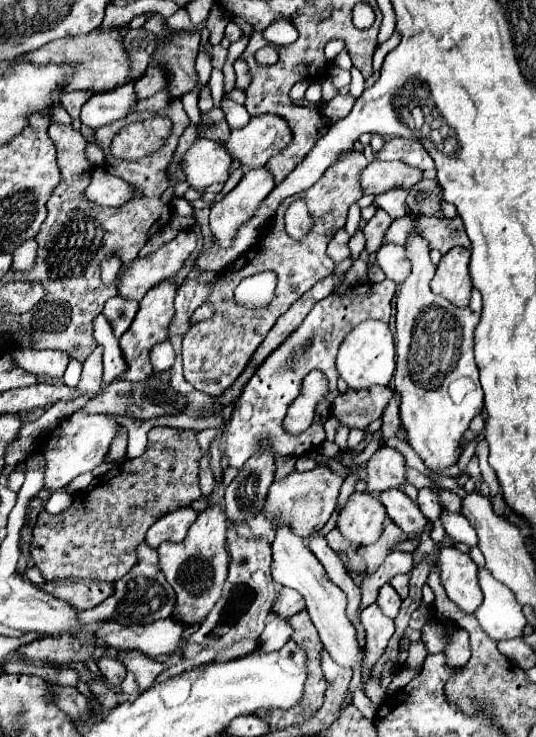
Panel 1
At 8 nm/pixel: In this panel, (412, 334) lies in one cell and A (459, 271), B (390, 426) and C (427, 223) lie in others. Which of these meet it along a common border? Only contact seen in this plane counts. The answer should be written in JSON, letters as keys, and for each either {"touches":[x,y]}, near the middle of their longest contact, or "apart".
{"A":{"touches":[443,296]},"B":{"touches":[399,406]},"C":{"touches":[423,237]}}

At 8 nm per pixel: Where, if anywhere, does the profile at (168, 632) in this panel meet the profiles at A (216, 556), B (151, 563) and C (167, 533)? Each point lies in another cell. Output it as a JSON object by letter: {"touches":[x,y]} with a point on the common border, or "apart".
{"A":{"touches":[178,621]},"B":{"touches":[131,622]},"C":"apart"}

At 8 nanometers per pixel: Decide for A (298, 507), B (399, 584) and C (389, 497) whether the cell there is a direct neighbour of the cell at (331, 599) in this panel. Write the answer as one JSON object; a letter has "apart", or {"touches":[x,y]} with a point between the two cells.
{"A":{"touches":[291,531]},"B":"apart","C":"apart"}

